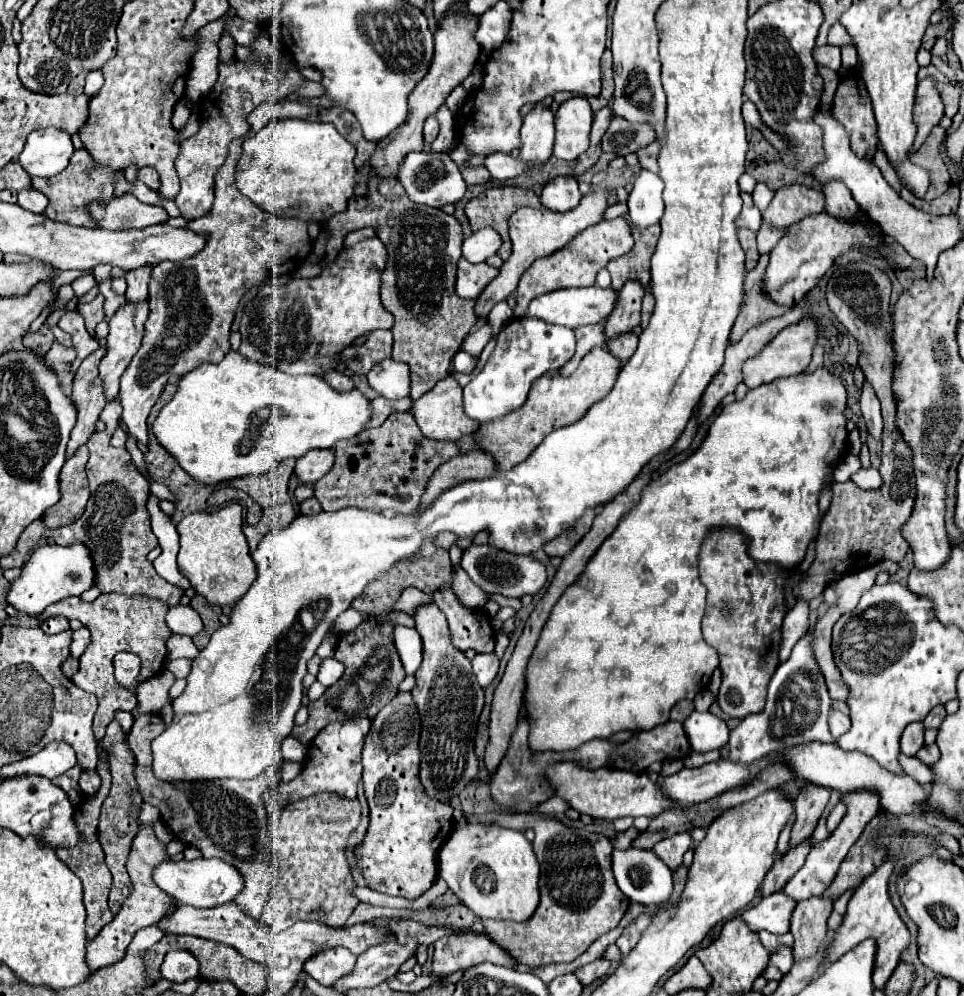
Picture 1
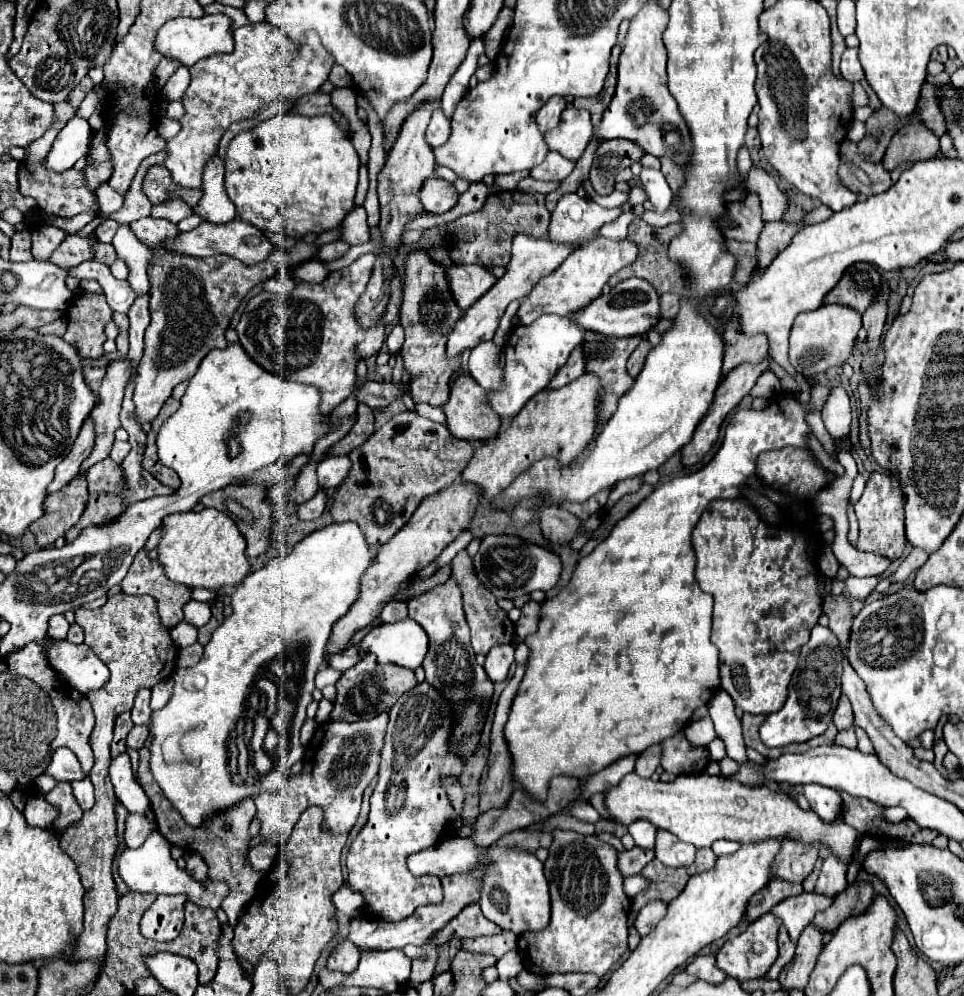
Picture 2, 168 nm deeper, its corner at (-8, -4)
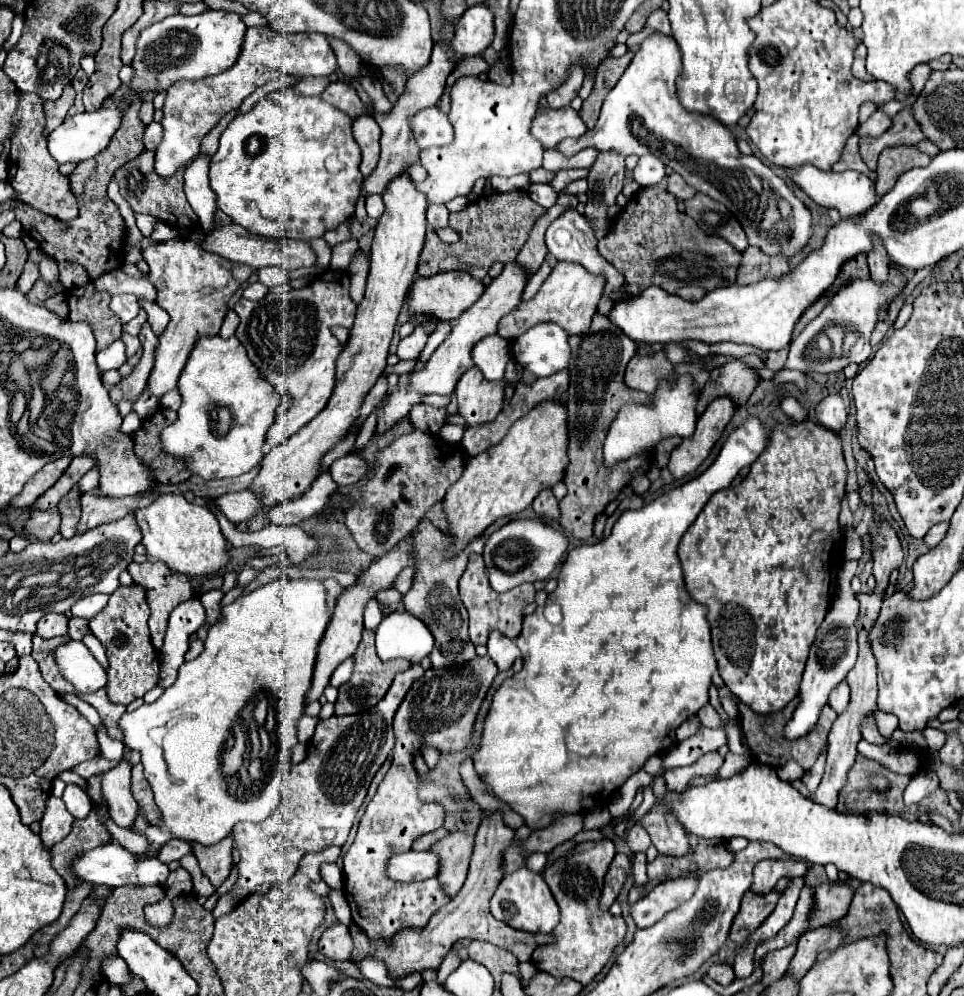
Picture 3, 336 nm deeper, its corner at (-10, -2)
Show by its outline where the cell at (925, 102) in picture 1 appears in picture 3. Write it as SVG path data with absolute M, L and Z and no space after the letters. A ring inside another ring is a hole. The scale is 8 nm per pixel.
M917 147L885 149L879 155L879 163L877 163L877 181L875 181L877 195L881 197L887 191L891 191L901 173L915 169L915 167L927 167L929 161L931 161L931 157L921 153Z

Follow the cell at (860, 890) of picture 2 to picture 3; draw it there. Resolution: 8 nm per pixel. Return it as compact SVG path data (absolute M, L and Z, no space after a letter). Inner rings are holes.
M817 927L813 931L807 931L799 943L797 943L797 951L789 963L789 969L787 969L787 975L793 975L795 979L801 979L815 963L817 955L821 951L835 951L843 939L845 939L845 931L837 929L837 927Z

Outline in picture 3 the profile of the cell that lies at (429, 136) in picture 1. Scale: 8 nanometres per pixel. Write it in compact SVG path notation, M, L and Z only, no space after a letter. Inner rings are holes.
M425 107L409 121L415 141L421 149L427 149L431 145L445 145L453 141L453 127L445 113L441 113L437 107Z

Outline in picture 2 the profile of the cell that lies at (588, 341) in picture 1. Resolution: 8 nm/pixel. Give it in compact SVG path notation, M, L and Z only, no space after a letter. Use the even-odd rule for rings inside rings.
M579 343L571 353L571 361L567 361L567 369L563 369L563 373L559 373L559 377L555 377L555 381L551 381L549 387L559 389L559 387L575 381L583 373L585 373L585 353L583 353L583 343Z

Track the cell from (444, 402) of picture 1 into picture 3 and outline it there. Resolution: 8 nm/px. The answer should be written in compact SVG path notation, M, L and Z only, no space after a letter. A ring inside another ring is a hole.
M479 367L469 369L455 389L459 415L469 427L493 421L503 407L503 389L505 385L487 381Z

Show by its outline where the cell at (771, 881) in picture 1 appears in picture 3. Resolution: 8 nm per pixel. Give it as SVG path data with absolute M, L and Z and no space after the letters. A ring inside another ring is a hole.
M747 891L741 901L741 909L733 919L729 939L737 945L745 943L747 937L773 913L777 899L779 893L775 891L771 891L769 895L753 895L751 891Z

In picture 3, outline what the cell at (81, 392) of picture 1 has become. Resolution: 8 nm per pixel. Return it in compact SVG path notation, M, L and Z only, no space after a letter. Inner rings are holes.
M57 459L49 465L45 465L39 473L35 473L23 487L23 491L9 503L9 507L17 509L17 507L29 507L33 501L37 501L39 495L43 495L53 483L55 479L59 479L65 471L65 467L69 465L69 459Z

